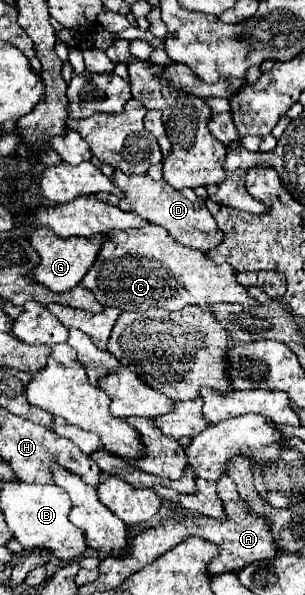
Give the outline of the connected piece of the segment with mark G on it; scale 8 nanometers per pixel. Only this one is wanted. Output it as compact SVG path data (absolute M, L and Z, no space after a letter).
M42 228L36 230L30 236L30 244L34 246L34 250L40 256L38 266L34 266L34 270L30 272L30 278L38 284L44 284L46 288L50 288L52 292L68 292L70 288L78 286L80 280L84 278L84 274L88 272L88 268L92 266L100 244L102 244L102 236L90 236L90 238L82 238L82 236L70 236L70 238L58 238L54 236L50 230Z

